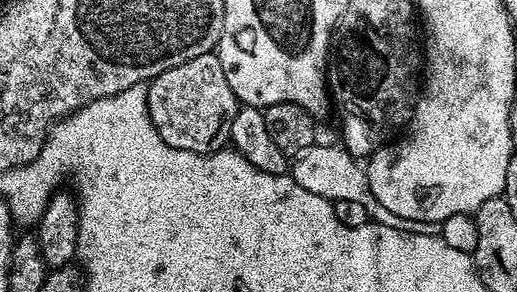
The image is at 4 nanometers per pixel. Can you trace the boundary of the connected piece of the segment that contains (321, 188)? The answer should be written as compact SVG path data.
M316 141L312 147L305 149L305 153L294 156L289 163L291 180L308 193L317 193L317 197L325 197L332 203L337 201L357 201L365 208L368 220L389 225L393 229L401 229L405 233L425 233L426 235L440 234L441 227L438 223L429 221L409 221L409 217L397 217L373 197L373 189L369 189L369 177L366 166L356 156L351 155L342 145L334 147L331 143Z

